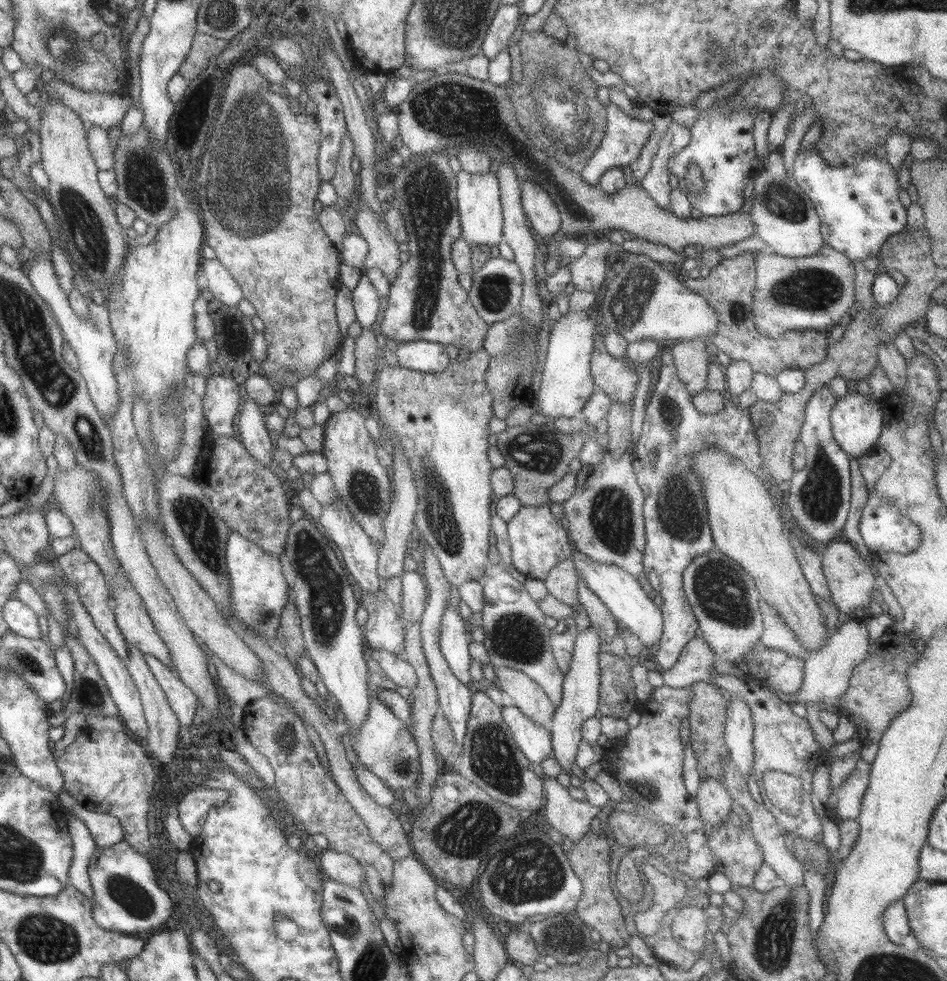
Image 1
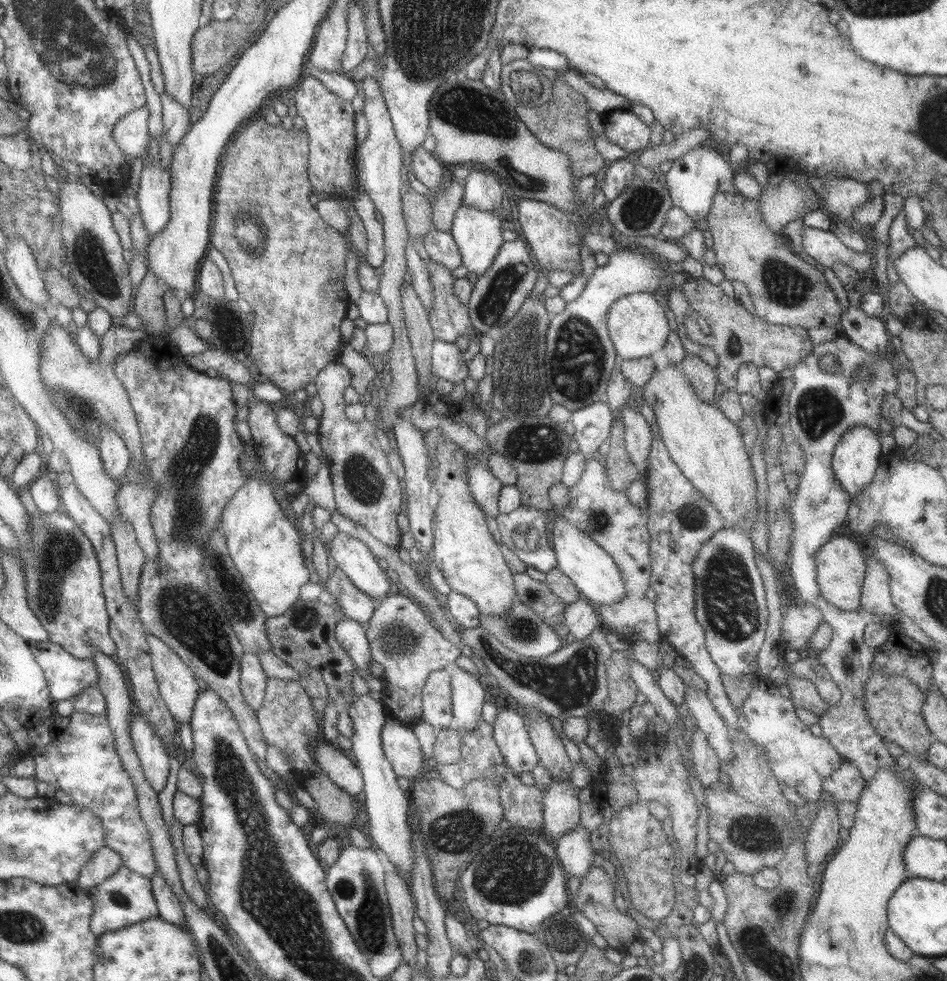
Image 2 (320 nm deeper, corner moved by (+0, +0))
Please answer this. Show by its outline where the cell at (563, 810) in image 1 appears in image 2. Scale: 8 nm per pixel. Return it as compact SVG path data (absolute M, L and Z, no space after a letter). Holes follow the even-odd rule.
M578 823L575 828L568 830L560 840L553 842L557 858L567 878L583 879L589 871L593 847L590 843L590 833Z

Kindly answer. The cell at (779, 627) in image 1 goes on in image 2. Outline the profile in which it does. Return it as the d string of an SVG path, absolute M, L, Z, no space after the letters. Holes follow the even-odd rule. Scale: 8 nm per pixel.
M815 605L787 607L782 613L779 627L779 650L806 651L809 638L823 622L821 612Z

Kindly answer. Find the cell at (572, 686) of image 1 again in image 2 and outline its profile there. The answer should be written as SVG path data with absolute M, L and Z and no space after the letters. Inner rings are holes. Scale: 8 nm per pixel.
M553 779L542 798L543 831L551 843L560 840L579 823L579 803L576 789L569 780Z

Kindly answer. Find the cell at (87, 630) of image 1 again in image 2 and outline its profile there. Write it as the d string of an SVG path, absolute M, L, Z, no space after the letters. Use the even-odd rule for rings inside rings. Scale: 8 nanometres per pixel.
M133 714L130 721L130 738L139 759L141 770L151 788L158 793L166 783L169 772L168 756L161 741L149 727L146 719Z

